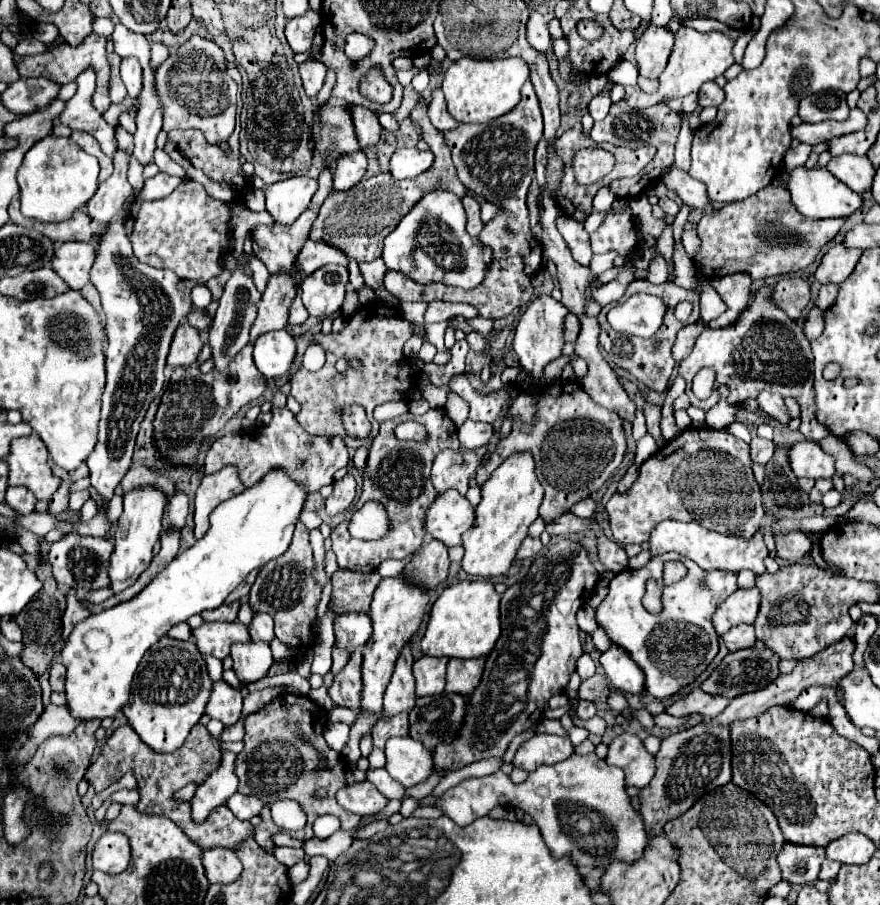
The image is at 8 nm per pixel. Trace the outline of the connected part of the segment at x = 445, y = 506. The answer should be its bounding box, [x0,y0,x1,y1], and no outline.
[425,490,475,548]

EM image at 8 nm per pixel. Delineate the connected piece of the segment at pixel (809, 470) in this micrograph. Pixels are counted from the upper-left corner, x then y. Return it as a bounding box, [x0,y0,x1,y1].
[789,442,837,478]

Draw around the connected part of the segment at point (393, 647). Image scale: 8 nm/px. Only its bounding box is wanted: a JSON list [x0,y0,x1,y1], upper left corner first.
[359,576,429,716]

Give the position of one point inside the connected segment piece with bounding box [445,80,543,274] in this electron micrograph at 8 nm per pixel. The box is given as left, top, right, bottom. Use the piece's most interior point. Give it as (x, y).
(495, 160)

